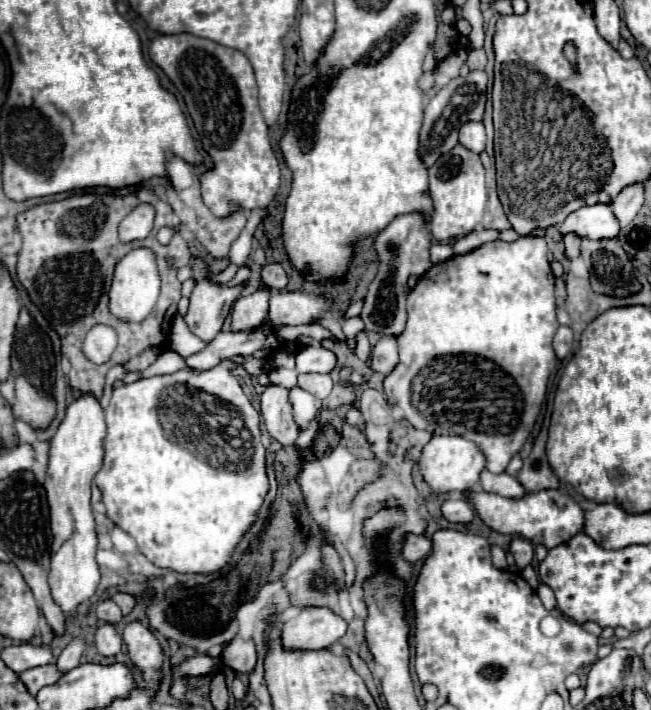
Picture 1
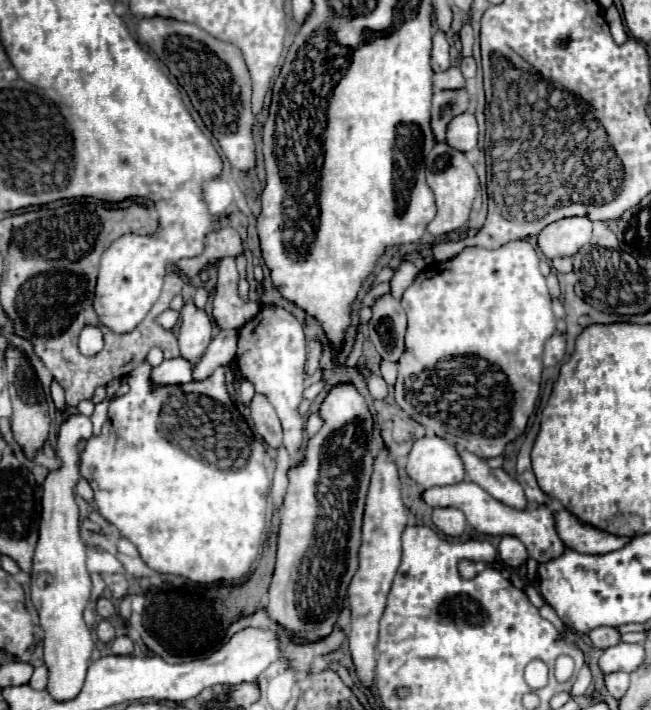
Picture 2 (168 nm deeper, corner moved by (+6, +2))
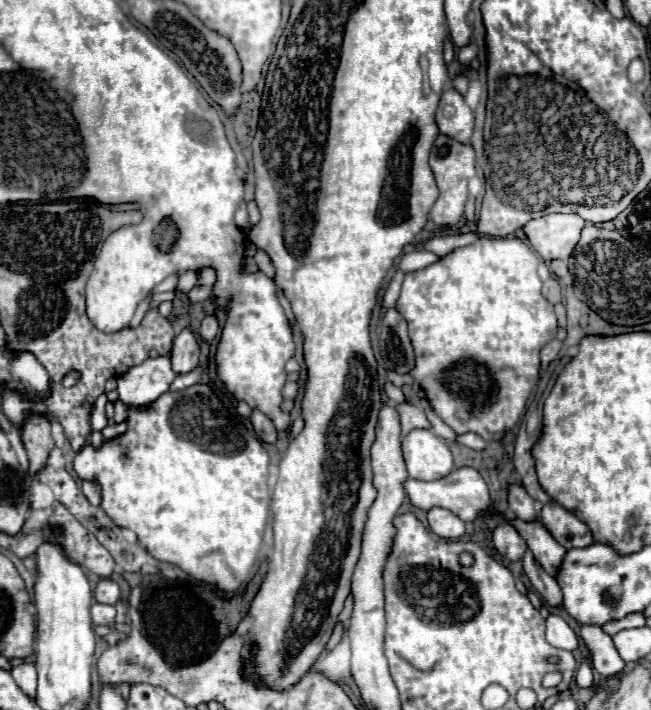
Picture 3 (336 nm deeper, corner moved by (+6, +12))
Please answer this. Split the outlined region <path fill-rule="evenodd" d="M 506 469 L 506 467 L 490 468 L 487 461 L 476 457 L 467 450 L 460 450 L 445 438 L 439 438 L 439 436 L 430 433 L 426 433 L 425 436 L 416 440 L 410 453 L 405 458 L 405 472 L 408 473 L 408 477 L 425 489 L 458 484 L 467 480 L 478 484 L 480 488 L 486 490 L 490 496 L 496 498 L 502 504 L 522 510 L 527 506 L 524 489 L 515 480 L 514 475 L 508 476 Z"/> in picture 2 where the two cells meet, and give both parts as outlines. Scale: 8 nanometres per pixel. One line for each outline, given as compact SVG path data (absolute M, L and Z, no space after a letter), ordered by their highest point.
M430 433L412 445L405 458L405 472L425 489L466 480L461 450L449 440Z
M461 450L461 458L466 469L466 480L478 484L490 496L502 504L522 510L527 506L524 489L515 480L514 475L508 476L506 467L490 468L487 461L476 457L474 454Z

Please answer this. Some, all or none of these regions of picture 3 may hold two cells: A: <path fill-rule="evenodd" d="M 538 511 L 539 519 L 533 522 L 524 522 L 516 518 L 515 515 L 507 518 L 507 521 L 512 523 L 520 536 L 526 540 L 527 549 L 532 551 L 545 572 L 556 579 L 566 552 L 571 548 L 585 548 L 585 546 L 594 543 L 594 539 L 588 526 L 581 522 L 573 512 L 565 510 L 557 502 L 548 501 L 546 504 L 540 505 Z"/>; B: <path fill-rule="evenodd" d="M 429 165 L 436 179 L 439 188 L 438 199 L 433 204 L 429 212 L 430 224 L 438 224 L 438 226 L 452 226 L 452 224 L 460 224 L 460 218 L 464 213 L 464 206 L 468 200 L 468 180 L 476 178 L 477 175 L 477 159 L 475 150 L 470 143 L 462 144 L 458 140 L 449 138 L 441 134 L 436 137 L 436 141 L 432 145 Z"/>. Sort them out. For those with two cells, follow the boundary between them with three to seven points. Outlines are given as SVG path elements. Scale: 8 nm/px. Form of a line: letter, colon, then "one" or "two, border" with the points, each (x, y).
A: two, border (539, 519), (547, 531), (567, 550)
B: one

